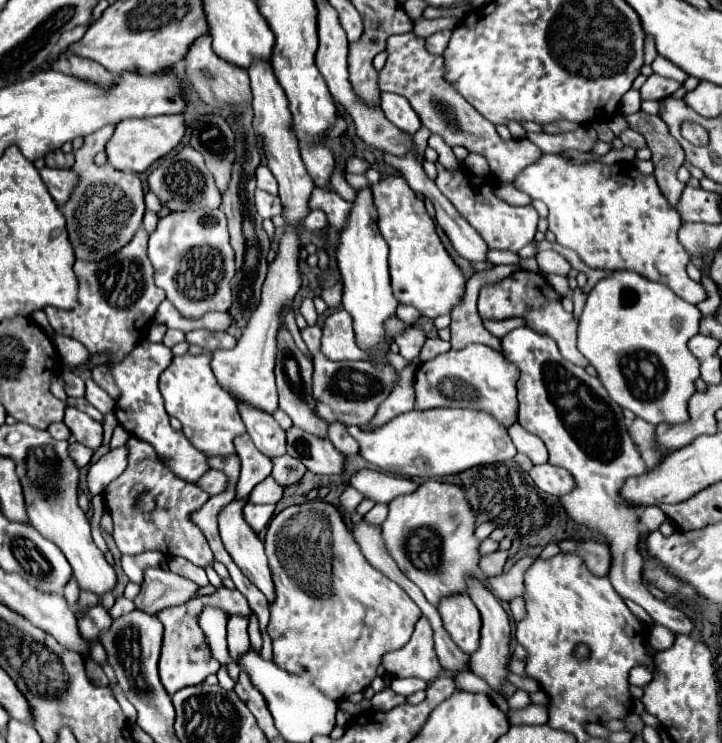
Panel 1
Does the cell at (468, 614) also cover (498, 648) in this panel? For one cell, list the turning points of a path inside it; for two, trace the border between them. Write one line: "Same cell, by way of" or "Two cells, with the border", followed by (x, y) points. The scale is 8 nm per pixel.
Two cells, with the border (466, 593), (479, 609), (482, 622), (478, 650), (475, 650), (475, 653), (470, 655)

